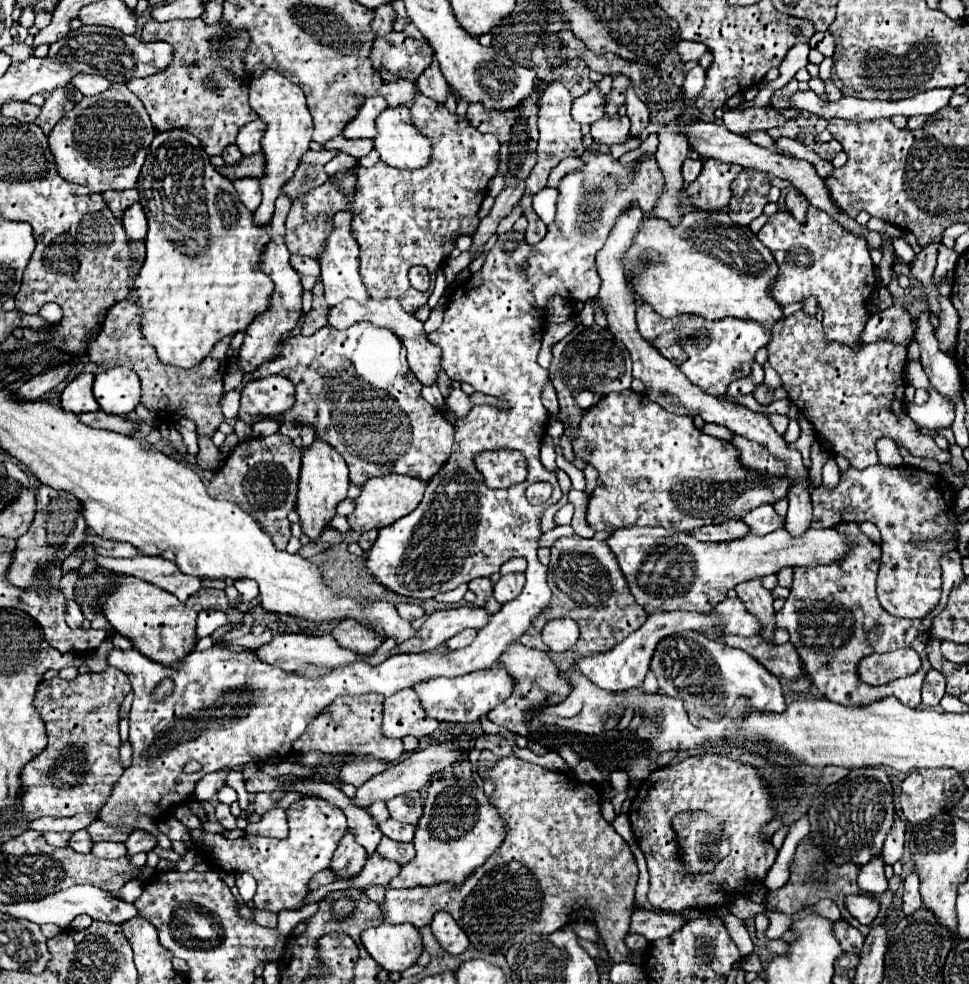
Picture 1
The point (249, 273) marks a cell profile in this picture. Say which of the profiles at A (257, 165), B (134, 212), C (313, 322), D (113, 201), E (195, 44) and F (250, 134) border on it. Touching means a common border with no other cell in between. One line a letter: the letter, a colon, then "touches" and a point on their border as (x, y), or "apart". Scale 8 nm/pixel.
A: touches (223, 175)
B: touches (146, 221)
C: apart
D: touches (138, 194)
E: touches (191, 134)
F: apart

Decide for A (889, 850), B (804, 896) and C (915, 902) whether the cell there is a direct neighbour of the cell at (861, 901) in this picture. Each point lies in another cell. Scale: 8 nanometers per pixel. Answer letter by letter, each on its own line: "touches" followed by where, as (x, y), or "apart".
A: apart
B: touches (850, 894)
C: apart

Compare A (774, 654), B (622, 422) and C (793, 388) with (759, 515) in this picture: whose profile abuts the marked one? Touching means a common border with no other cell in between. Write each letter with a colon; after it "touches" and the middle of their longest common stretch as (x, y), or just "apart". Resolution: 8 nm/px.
A: apart
B: touches (755, 508)
C: apart

